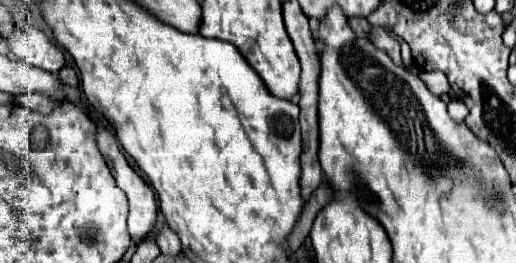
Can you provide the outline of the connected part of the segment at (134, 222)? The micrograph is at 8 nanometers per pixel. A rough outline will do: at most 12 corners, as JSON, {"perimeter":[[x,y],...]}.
{"perimeter":[[96,131],[96,143],[118,187],[128,195],[132,239],[150,237],[156,197],[128,165],[114,133]]}

